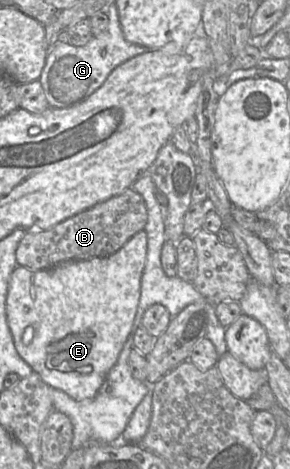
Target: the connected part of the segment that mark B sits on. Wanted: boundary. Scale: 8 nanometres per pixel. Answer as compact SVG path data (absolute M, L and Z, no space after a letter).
M131 187L49 229L27 230L16 250L17 264L28 269L40 270L66 261L108 256L114 254L133 235L143 230L146 223L145 201Z

